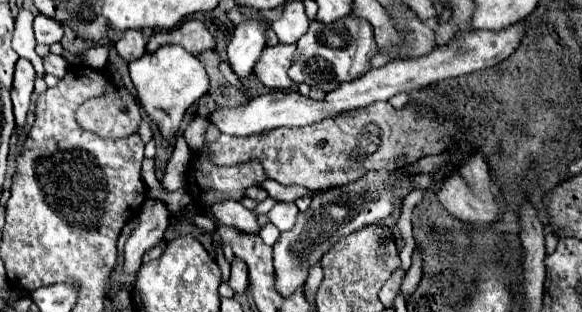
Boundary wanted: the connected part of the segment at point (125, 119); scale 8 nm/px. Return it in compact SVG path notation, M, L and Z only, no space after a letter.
M107 76L107 82L111 86L111 92L81 104L75 120L83 130L95 132L97 136L127 138L139 130L139 106L129 90L119 88L111 76Z

